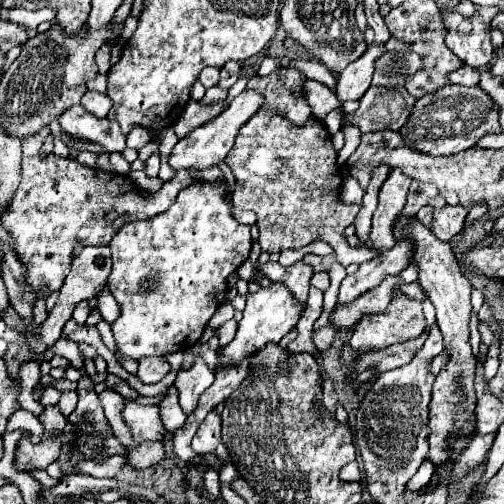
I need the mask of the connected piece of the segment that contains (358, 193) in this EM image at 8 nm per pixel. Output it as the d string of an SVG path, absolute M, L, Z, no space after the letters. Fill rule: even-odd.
M348 175L344 185L342 185L342 203L346 203L346 205L352 205L352 203L360 205L362 197L364 197L364 189L360 189L358 181Z

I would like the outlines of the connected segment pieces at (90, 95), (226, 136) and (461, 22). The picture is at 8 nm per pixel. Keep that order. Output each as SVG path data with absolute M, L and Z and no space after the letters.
M86 91L86 95L82 97L82 107L86 111L92 111L92 115L96 115L98 119L106 119L108 111L112 111L112 101L106 99L106 95L102 93Z
M242 91L214 121L204 123L204 127L198 127L192 133L188 133L184 139L180 139L174 145L174 149L168 157L168 165L174 171L180 171L180 169L200 169L200 171L204 171L204 169L216 167L220 161L224 161L224 157L232 149L234 139L238 135L238 129L260 109L262 101L264 101L262 95L258 95L256 91Z
M478 7L472 19L464 19L458 13L442 13L448 35L446 45L470 67L486 67L492 59L490 21L500 13L500 7Z

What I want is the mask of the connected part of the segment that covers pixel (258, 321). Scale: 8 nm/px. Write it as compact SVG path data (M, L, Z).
M274 283L272 287L266 287L266 289L260 289L258 293L248 295L244 317L238 323L236 337L232 339L230 345L218 349L218 363L220 363L218 367L236 365L248 359L252 351L260 351L260 347L266 347L268 343L278 343L290 329L296 327L300 319L300 311L302 311L302 305L290 295L290 291L282 283Z

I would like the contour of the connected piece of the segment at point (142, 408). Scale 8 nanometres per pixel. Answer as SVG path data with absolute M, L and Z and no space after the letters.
M128 401L124 409L124 421L132 429L132 435L136 441L154 439L160 441L164 435L164 425L158 415L156 405L140 405L136 401Z

